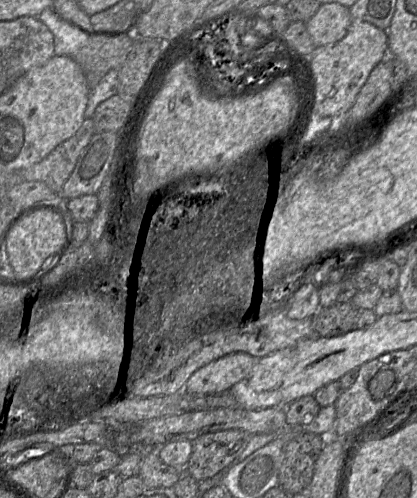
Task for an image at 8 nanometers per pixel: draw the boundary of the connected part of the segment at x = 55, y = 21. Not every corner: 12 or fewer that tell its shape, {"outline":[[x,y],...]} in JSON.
{"outline":[[39,16],[54,36],[55,56],[72,56],[89,36],[57,18]]}

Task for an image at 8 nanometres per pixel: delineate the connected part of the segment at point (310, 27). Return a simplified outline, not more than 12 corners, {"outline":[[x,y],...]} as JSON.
{"outline":[[322,3],[306,28],[316,47],[341,40],[349,8]]}

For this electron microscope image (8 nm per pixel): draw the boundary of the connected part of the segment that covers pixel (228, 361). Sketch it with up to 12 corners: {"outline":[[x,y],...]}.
{"outline":[[237,352],[195,371],[184,391],[229,391],[257,359]]}

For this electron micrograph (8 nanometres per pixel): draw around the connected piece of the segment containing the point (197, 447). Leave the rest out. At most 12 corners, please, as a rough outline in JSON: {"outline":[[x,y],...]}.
{"outline":[[221,430],[192,441],[185,472],[198,482],[225,472],[251,434]]}

